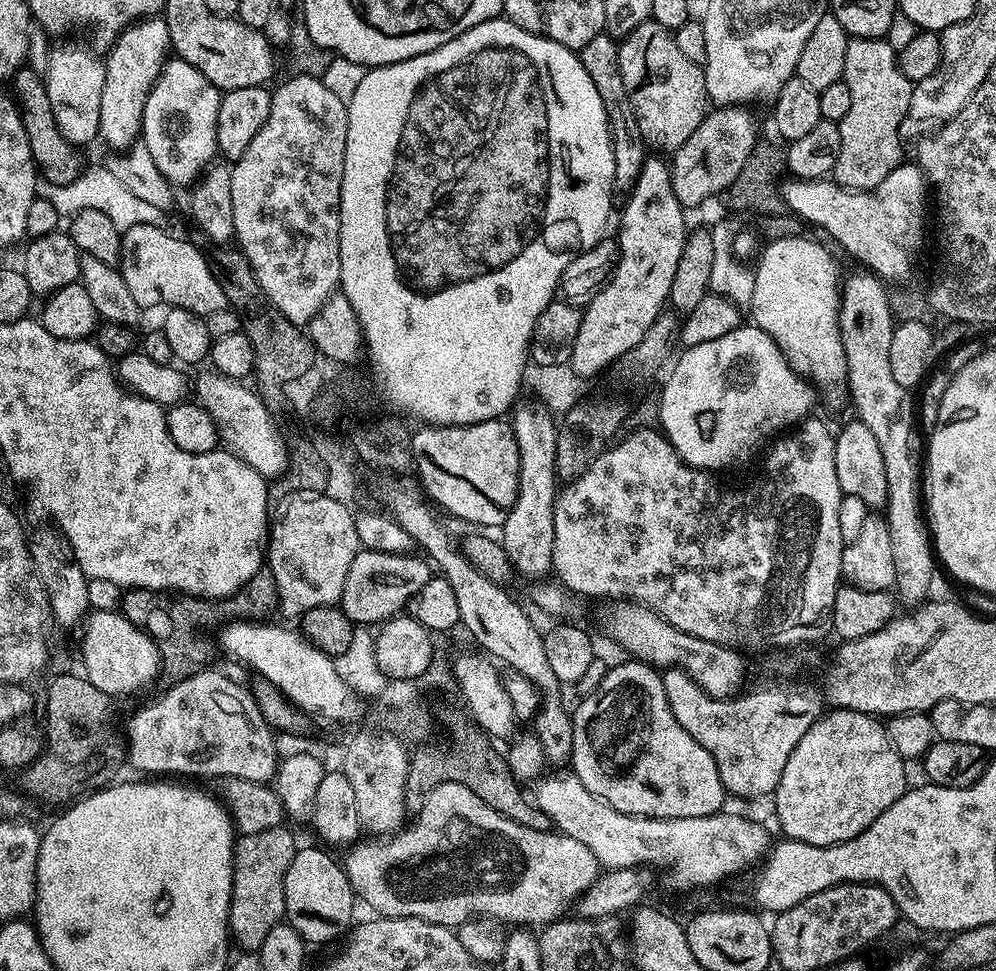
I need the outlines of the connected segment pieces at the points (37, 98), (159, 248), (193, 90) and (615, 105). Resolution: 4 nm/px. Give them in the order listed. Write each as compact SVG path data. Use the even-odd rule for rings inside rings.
M22 66L16 72L14 83L14 99L20 110L20 117L24 119L26 138L30 142L32 161L36 163L39 175L49 184L69 184L74 182L82 171L82 163L76 157L77 149L62 138L58 126L50 110L50 98L45 81L36 77L36 72L29 66Z
M139 224L127 229L123 233L120 241L120 256L118 269L122 278L130 288L136 303L141 309L156 308L159 304L164 304L168 308L185 308L191 312L197 312L199 316L207 318L214 314L214 310L222 310L228 307L226 294L222 294L217 273L213 272L207 255L199 252L188 240L179 240L176 236L171 236L171 231L155 228L149 224Z
M179 58L169 59L156 79L156 85L152 87L146 98L142 145L150 152L150 158L171 185L195 185L209 165L217 159L216 123L221 95L220 89L215 88L201 72L194 70L190 62Z
M601 34L590 38L590 42L586 42L586 46L578 50L578 55L586 74L590 74L590 82L594 82L594 90L598 90L598 98L602 98L602 106L606 110L608 127L612 133L615 187L619 191L621 188L621 193L627 194L632 191L640 177L646 159L646 145L632 109L632 97L626 94L626 82L622 82L620 44L613 37Z

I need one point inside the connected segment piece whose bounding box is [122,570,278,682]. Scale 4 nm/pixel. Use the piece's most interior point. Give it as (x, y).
(182, 628)

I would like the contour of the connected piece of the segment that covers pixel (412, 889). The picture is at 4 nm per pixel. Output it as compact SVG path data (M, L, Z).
M446 780L443 784L434 785L423 797L423 800L424 805L421 806L420 813L417 814L416 821L413 824L411 821L407 827L383 842L368 842L372 844L357 843L349 849L350 856L347 859L343 859L344 872L348 876L353 893L359 899L361 896L376 911L373 913L380 916L418 918L419 920L425 920L431 924L441 924L451 929L455 929L457 926L465 924L467 920L477 916L490 916L492 919L501 921L508 926L532 926L528 924L543 926L552 923L553 920L561 919L561 916L565 913L563 912L564 907L568 903L569 907L593 884L596 877L601 875L602 865L594 858L594 854L590 854L590 850L586 846L582 846L582 842L578 842L578 838L566 836L559 830L543 832L542 830L532 830L522 826L518 822L498 814L498 810L486 806L486 802L482 802L482 798L478 798L478 794L474 794L474 790L470 790L464 784Z

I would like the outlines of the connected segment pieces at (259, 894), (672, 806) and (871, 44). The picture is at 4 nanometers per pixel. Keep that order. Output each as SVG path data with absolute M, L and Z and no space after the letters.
M288 826L267 828L258 834L240 836L232 850L232 897L228 907L228 931L231 939L244 952L259 953L266 934L285 919L284 883L286 870L294 858L298 841Z
M635 658L625 661L625 664L613 663L601 684L585 695L572 712L574 742L571 771L581 786L590 790L590 794L602 798L622 814L649 816L655 820L715 816L725 807L726 793L718 778L714 758L710 758L708 751L694 742L694 738L682 730L678 718L674 718L674 710L670 710L670 702L666 698L663 675L651 664L641 664Z
M861 36L849 39L842 78L846 86L850 86L850 95L854 102L849 112L846 113L846 118L842 118L839 122L840 149L838 150L838 162L831 175L835 183L842 188L866 192L876 188L888 174L899 168L905 159L904 144L900 141L900 127L903 126L904 120L909 119L908 107L914 84L902 74L898 63L898 53L889 46L887 39L862 38Z

